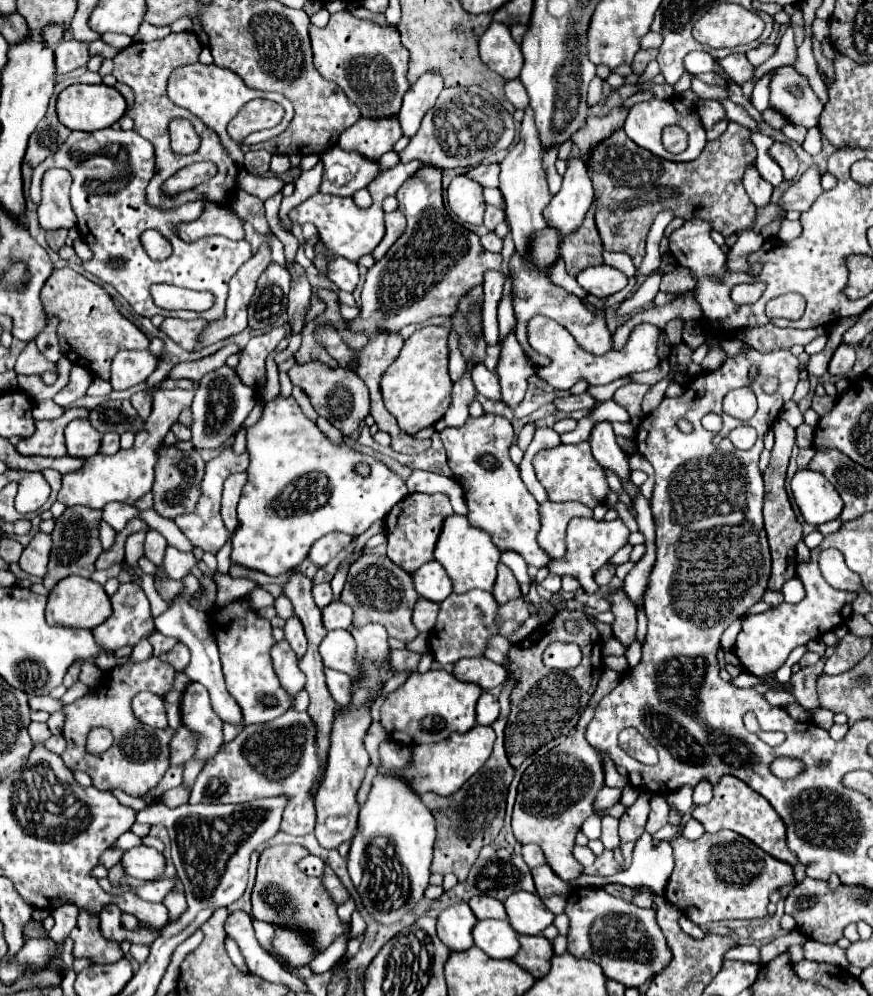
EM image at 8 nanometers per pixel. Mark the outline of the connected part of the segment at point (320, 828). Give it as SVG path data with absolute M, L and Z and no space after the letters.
M371 703L363 705L351 713L337 713L331 733L331 747L327 755L327 769L323 773L323 781L315 795L315 809L317 809L317 825L315 837L321 847L337 849L341 843L351 841L357 831L357 791L365 779L365 771L369 767L369 753L365 751L363 737L371 723Z

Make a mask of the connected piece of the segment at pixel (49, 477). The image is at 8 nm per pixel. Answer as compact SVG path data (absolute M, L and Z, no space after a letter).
M45 469L45 471L41 471L43 473L43 477L45 477L45 481L49 483L51 488L51 495L49 495L49 499L47 499L47 503L37 511L37 513L31 513L31 515L27 515L29 519L33 519L35 515L39 515L39 513L43 513L45 509L49 509L55 501L57 501L57 493L59 493L59 489L61 489L61 479L62 475L59 471L53 471L53 469Z

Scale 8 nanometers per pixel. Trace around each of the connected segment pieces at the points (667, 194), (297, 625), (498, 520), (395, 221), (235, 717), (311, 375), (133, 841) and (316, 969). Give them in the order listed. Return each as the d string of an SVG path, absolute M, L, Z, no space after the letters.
M731 121L727 131L717 141L709 141L705 145L703 153L695 161L689 161L689 163L673 163L673 161L655 157L653 153L635 145L625 135L623 129L613 131L607 139L597 143L591 149L589 157L585 159L585 167L587 167L587 173L595 187L595 199L597 199L595 223L597 223L603 247L607 251L627 253L631 257L631 261L635 263L635 267L639 267L639 263L645 257L645 239L647 239L649 227L651 227L655 215L659 211L663 211L665 207L671 207L675 211L675 215L681 219L707 217L713 223L713 229L723 233L725 237L729 237L731 233L737 233L741 229L747 229L753 223L755 211L757 211L743 189L743 173L757 159L757 153L749 141L749 135L751 135L751 131L747 127L741 127L739 123Z
M291 617L287 619L287 625L285 625L285 639L289 641L291 649L295 651L297 659L301 659L307 651L307 639L305 639L305 633L303 633L303 627L301 627L301 621L297 617Z
M491 413L469 417L465 425L447 427L441 431L441 441L447 451L447 463L453 475L459 477L465 493L469 507L469 525L487 531L501 551L513 549L527 561L527 565L539 569L549 563L549 555L537 543L537 533L541 529L539 503L535 501L535 497L531 497L519 477L519 469L509 459L509 447L513 439L515 435L509 419Z
M401 211L387 213L385 215L385 225L387 225L387 233L385 233L383 241L377 245L377 249L371 253L375 261L379 261L389 251L389 247L403 235L403 229L405 229L405 217L403 217L403 213Z
M175 595L173 599L169 599L167 611L163 611L159 617L155 617L155 627L163 635L175 637L179 643L189 647L191 663L187 665L185 673L191 675L191 681L197 681L197 683L201 683L201 685L205 685L209 689L213 709L223 721L241 725L243 723L241 709L239 709L239 705L233 701L233 697L225 689L225 679L223 679L223 671L221 671L221 661L219 661L219 653L217 653L217 643L215 643L215 635L213 635L211 619L203 611L197 611L195 607L191 607L187 597Z
M311 359L305 365L293 365L287 371L287 375L293 381L293 385L297 385L305 391L305 395L309 397L315 411L321 417L325 417L333 427L337 427L343 435L351 435L359 427L359 423L369 415L367 387L363 385L363 381L359 381L357 373L353 373L353 371L341 369L341 367L333 369L327 363Z
M127 831L119 837L119 841L113 845L113 847L121 847L121 849L133 849L133 847L139 847L143 843L143 837L137 837L135 833Z
M349 933L347 935L343 935L339 941L335 941L331 947L327 947L327 951L321 955L315 955L313 957L313 961L309 963L309 967L311 967L311 971L315 973L315 975L319 975L319 973L325 973L325 971L329 971L333 965L335 965L335 961L337 961L337 957L339 955L343 955L345 953L345 949L347 949L347 941L349 941Z

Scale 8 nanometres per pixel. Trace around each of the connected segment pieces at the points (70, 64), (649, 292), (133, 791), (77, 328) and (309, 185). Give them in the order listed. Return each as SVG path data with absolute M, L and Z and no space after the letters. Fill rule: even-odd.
M63 41L55 49L55 65L57 73L69 73L77 67L83 67L89 61L89 45L79 41Z
M655 271L653 275L649 275L641 285L639 285L639 289L637 289L637 293L633 295L633 297L629 297L627 301L623 301L621 303L621 309L619 309L619 317L623 317L625 313L629 313L629 311L635 311L635 309L639 309L639 307L645 307L647 303L651 303L653 299L655 299L655 295L657 295L657 291L659 291L659 281L661 281L661 277L663 277L663 273L665 271Z
M151 657L143 663L125 663L115 667L103 681L107 687L105 693L91 693L73 701L71 705L65 705L67 721L63 727L63 737L67 739L67 749L61 755L65 765L71 771L85 771L93 779L93 785L101 791L121 789L133 797L145 797L151 789L155 789L169 769L169 743L175 735L175 729L153 729L137 721L131 711L131 699L135 693L145 690L164 696L171 690L173 677L175 669L157 657ZM93 727L105 727L115 737L113 747L97 757L85 751L85 739Z
M69 267L55 269L51 273L45 287L41 289L41 301L45 311L59 319L57 337L59 337L61 353L69 361L89 371L95 371L101 379L109 379L109 367L115 353L125 349L149 347L149 339L115 309L107 291Z
M315 165L313 169L309 171L303 171L299 175L299 179L295 181L295 193L291 197L283 197L283 203L281 203L281 219L283 219L283 225L287 231L291 231L291 221L289 221L289 211L299 205L305 197L311 197L313 193L319 191L319 185L321 185L321 175L323 175L323 165Z

